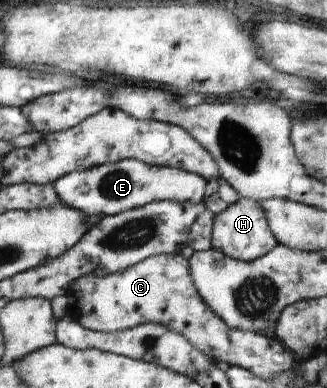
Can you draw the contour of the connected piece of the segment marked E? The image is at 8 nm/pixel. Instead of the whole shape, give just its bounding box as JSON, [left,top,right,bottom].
[53,159,207,216]

